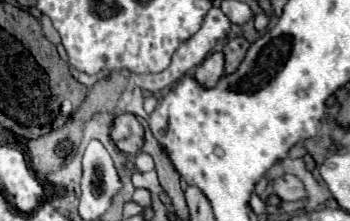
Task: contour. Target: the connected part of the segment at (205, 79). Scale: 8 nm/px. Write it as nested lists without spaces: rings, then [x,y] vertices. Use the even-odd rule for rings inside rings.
[[[216,52],[212,56],[208,56],[196,70],[194,70],[194,78],[198,80],[200,86],[204,88],[212,88],[224,72],[224,56],[222,52]]]

